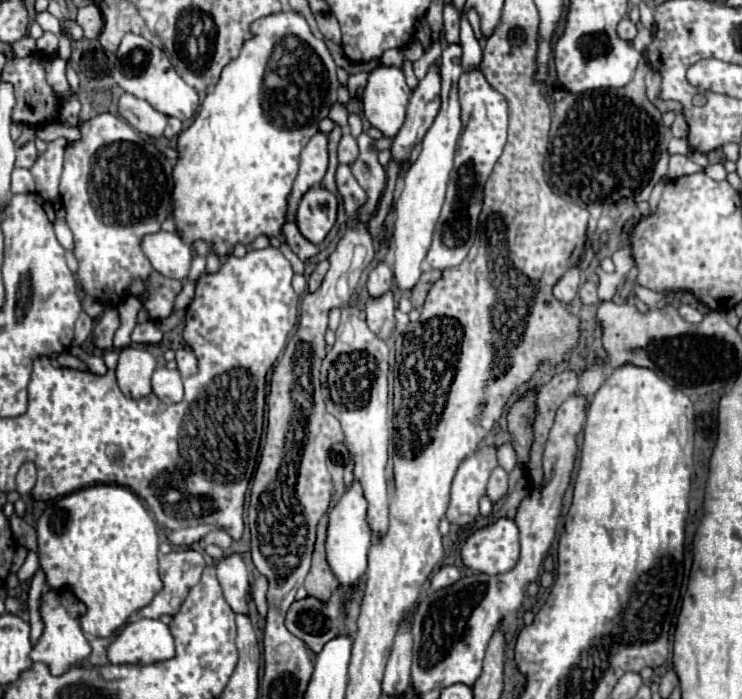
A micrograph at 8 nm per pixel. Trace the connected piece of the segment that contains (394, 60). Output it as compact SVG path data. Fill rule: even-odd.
M388 49L382 57L380 57L380 61L384 63L384 65L402 65L402 61L404 61L404 55L402 55L402 51L400 49Z

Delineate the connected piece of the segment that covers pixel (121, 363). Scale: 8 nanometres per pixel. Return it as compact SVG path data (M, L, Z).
M124 347L118 357L116 379L122 393L130 399L142 399L152 393L150 377L156 369L156 359L146 349Z

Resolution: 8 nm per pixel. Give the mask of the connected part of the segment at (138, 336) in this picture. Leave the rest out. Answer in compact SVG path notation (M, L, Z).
M146 321L136 325L136 329L132 331L132 343L142 343L142 345L154 345L160 343L164 337L164 333L160 331L160 327L154 321Z

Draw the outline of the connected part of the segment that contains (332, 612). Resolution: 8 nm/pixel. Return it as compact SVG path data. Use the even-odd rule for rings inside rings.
M338 589L334 591L334 597L330 597L330 601L326 605L318 605L316 599L306 597L302 601L296 601L290 607L290 613L286 615L286 627L290 629L290 633L300 637L304 643L308 643L314 649L314 653L320 653L322 645L326 641L330 641L330 637L336 637L338 633L342 633L342 629L350 629L350 635L356 633L360 601L362 601L362 589L358 589L358 593L354 593L354 601L350 601L350 609L346 609L346 621L342 621L342 593L338 593Z

